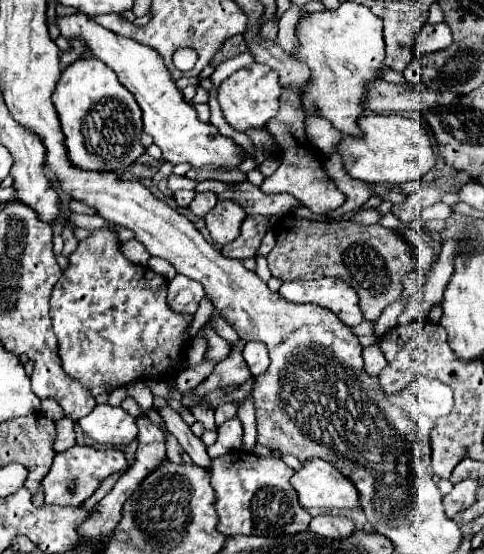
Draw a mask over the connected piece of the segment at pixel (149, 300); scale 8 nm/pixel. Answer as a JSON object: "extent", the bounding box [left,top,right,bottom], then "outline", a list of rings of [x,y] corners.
{"extent":[51,229,193,389],"outline":[[[109,229],[93,231],[89,239],[79,243],[69,261],[71,265],[63,271],[63,277],[51,295],[51,319],[67,375],[91,389],[99,385],[123,387],[141,377],[173,377],[177,373],[177,361],[181,363],[181,355],[185,351],[185,327],[193,317],[171,311],[167,305],[167,279],[149,267],[141,269],[127,261],[119,251],[117,235]]]}

